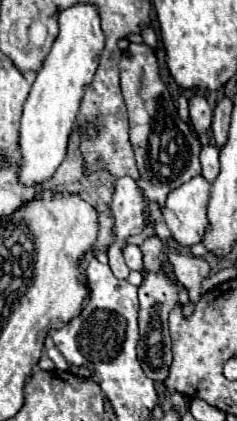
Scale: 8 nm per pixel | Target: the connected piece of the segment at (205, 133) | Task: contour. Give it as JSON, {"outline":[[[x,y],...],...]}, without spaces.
{"outline":[[[193,96],[189,100],[189,116],[191,116],[191,124],[197,132],[201,146],[207,146],[209,144],[209,128],[211,128],[213,108],[207,102],[205,96]]]}

